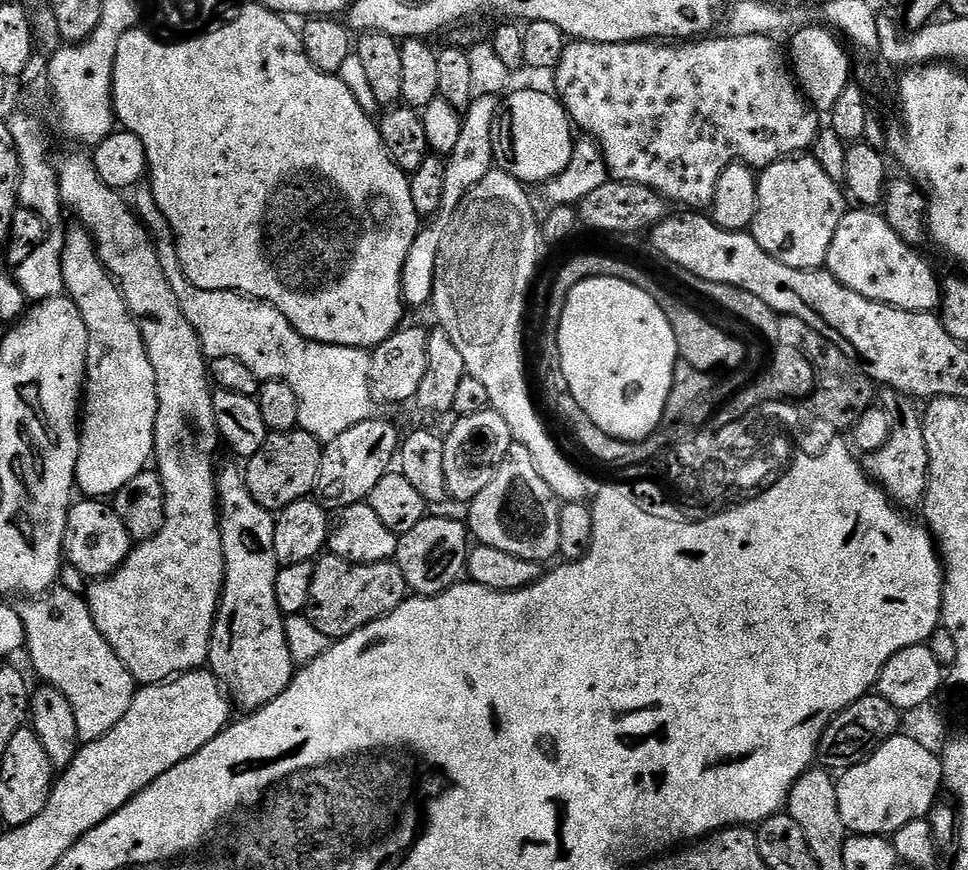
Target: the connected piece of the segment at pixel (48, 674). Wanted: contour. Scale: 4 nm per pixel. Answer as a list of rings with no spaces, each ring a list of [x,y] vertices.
[[[56,586],[43,596],[17,599],[14,607],[22,618],[28,660],[44,679],[41,681],[58,689],[70,704],[81,741],[97,740],[114,730],[130,710],[138,685],[110,642],[94,626],[87,599],[79,592]]]

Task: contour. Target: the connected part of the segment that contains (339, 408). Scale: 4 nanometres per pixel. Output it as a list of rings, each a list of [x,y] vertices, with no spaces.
[[[137,187],[134,195],[134,211],[144,221],[152,238],[162,274],[166,274],[170,290],[178,294],[182,314],[190,326],[194,326],[209,361],[238,358],[238,362],[244,363],[262,382],[285,380],[290,390],[298,394],[299,431],[308,432],[321,445],[329,444],[338,438],[338,434],[346,434],[350,426],[358,426],[358,422],[366,422],[377,415],[378,401],[370,386],[372,353],[369,349],[307,340],[294,330],[294,326],[290,326],[290,322],[286,322],[286,314],[282,314],[282,310],[266,302],[243,296],[240,292],[202,290],[194,286],[182,270],[170,222],[162,214],[151,187]]]

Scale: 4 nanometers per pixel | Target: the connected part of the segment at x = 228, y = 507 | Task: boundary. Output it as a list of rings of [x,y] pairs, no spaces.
[[[221,467],[218,488],[224,589],[212,627],[207,667],[230,693],[235,707],[237,704],[241,713],[247,714],[274,702],[278,694],[288,689],[294,675],[284,629],[286,617],[280,611],[278,598],[274,595],[274,582],[282,567],[274,550],[276,516],[254,502],[239,467]]]

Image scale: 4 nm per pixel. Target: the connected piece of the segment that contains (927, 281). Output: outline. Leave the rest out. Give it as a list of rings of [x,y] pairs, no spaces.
[[[848,210],[842,222],[838,222],[838,230],[834,230],[826,270],[842,286],[862,294],[862,298],[905,308],[907,312],[930,312],[941,303],[942,284],[936,281],[935,270],[916,251],[886,223],[879,211]]]

